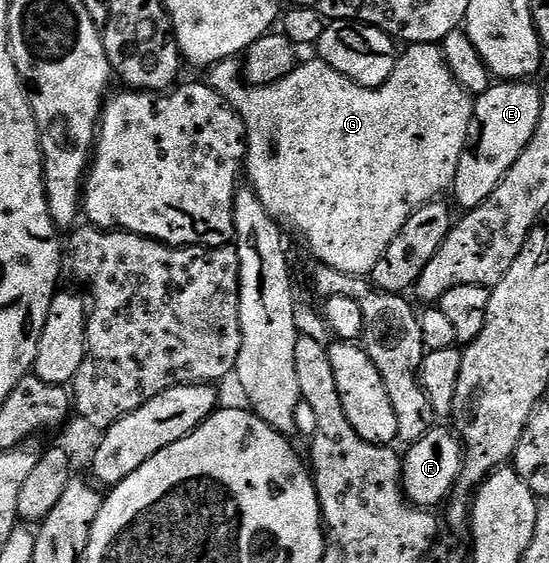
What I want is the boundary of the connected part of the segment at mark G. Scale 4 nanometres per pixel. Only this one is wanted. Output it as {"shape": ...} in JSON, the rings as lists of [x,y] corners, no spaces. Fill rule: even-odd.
{"shape":[[[394,40],[394,46],[399,57],[398,62],[392,75],[378,89],[357,85],[355,81],[340,75],[340,71],[328,67],[320,59],[313,59],[314,61],[308,62],[307,65],[306,62],[299,64],[298,68],[275,85],[242,83],[238,89],[238,101],[236,100],[236,108],[246,128],[244,169],[248,177],[250,173],[250,183],[264,207],[273,215],[275,221],[299,229],[306,236],[311,251],[322,260],[319,262],[325,268],[357,277],[366,277],[374,270],[376,263],[380,263],[380,255],[388,251],[388,243],[396,239],[400,227],[408,223],[408,219],[419,207],[441,198],[442,192],[445,189],[447,192],[453,186],[456,167],[460,167],[460,155],[468,148],[466,136],[470,133],[470,125],[472,133],[472,126],[475,124],[475,98],[467,93],[464,87],[460,87],[438,45],[409,45],[406,40]]]}

